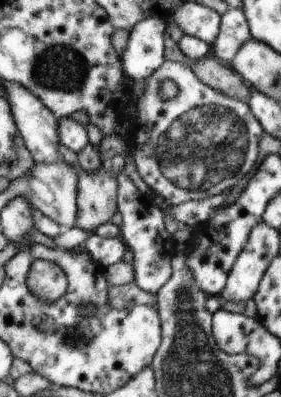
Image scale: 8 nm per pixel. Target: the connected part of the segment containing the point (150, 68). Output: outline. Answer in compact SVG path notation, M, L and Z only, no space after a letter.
M158 17L141 20L129 32L122 66L130 80L142 82L164 63L162 60L164 22Z

